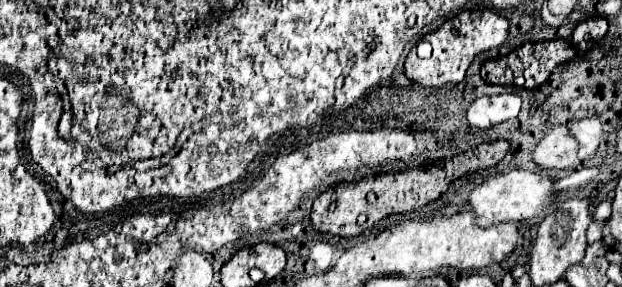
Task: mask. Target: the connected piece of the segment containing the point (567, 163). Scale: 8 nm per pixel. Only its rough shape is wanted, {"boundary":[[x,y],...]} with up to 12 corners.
{"boundary":[[554,127],[533,153],[540,171],[574,167],[578,141]]}

